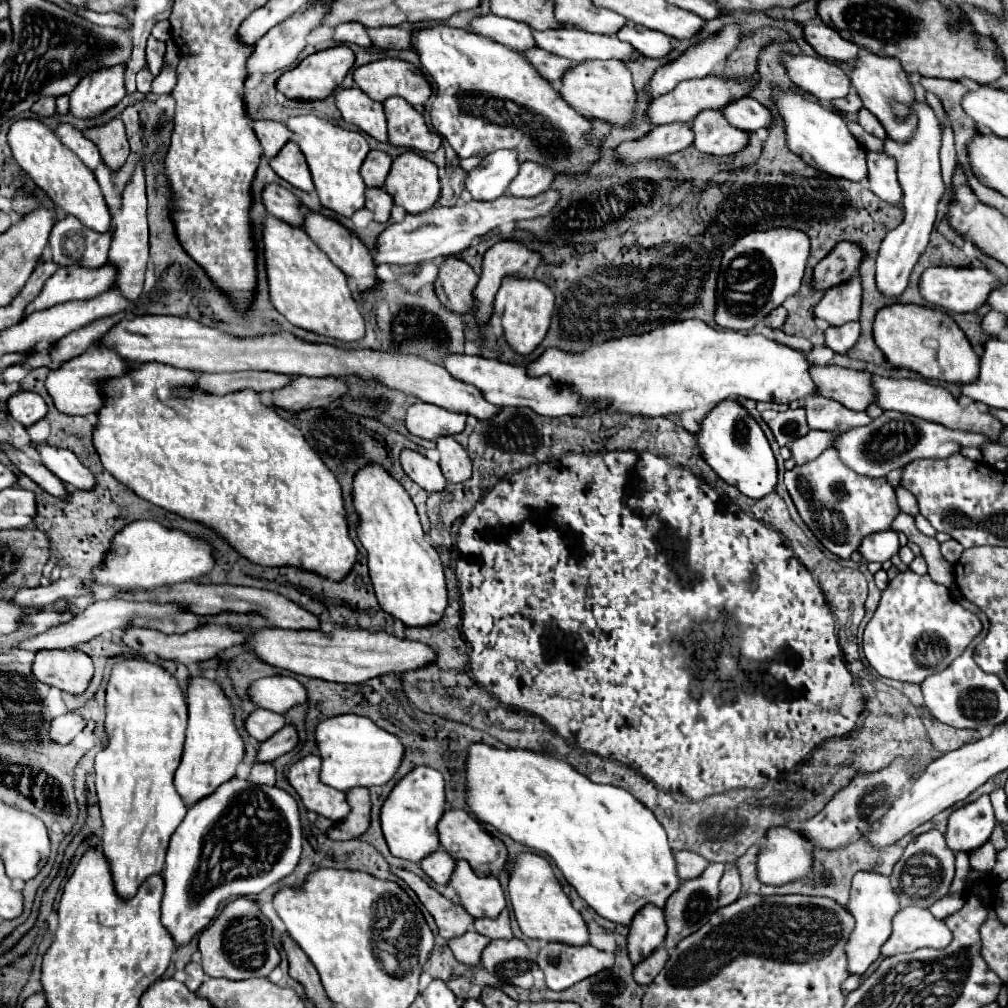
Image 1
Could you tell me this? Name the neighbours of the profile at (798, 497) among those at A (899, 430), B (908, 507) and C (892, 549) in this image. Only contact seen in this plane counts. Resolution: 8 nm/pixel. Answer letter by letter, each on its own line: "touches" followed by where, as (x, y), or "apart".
A: touches (852, 468)
B: touches (896, 500)
C: touches (870, 535)

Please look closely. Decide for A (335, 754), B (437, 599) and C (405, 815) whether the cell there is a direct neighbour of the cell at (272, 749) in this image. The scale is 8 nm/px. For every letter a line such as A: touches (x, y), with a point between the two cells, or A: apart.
A: apart
B: apart
C: apart

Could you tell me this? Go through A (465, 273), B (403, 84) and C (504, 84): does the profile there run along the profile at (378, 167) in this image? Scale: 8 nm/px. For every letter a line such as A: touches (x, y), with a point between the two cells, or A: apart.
A: apart
B: apart
C: apart

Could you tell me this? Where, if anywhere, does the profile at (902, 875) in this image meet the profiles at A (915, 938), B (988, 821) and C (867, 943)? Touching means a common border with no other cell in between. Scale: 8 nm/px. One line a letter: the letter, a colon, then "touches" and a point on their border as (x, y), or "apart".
A: touches (916, 906)
B: touches (947, 844)
C: touches (895, 891)

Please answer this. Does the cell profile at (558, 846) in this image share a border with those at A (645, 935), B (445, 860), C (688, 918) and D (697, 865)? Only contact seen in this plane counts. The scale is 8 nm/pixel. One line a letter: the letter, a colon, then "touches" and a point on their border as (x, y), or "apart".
A: touches (642, 907)
B: apart
C: touches (670, 894)
D: touches (675, 867)

